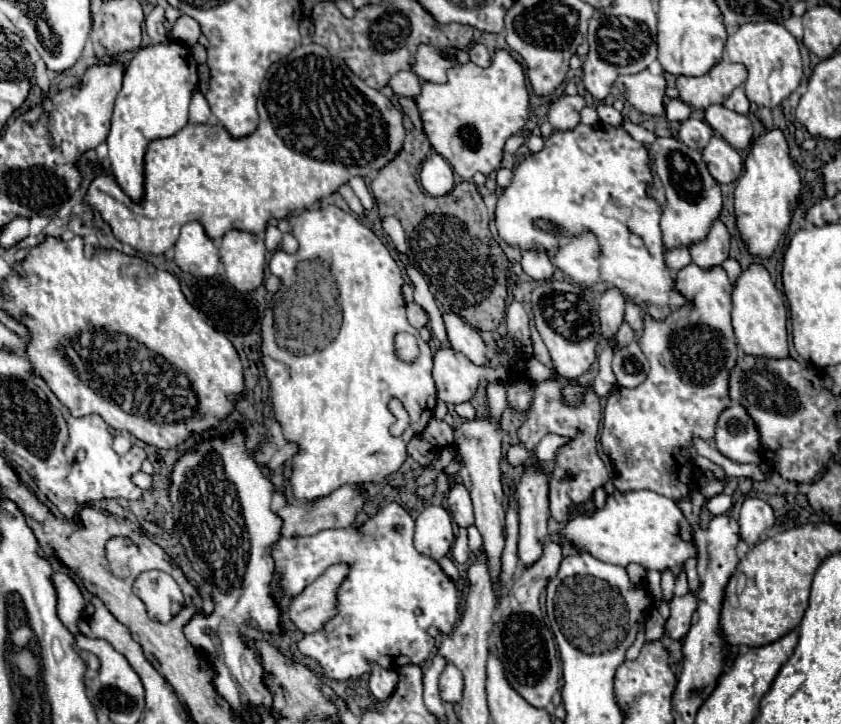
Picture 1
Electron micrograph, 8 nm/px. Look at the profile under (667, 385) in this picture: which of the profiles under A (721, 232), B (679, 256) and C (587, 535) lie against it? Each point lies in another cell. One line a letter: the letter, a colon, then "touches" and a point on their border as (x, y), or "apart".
A: touches (705, 267)
B: touches (683, 267)
C: touches (633, 489)

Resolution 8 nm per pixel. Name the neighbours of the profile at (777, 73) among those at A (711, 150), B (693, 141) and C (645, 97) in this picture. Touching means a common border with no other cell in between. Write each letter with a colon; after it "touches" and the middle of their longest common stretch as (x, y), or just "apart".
A: apart
B: apart
C: apart

